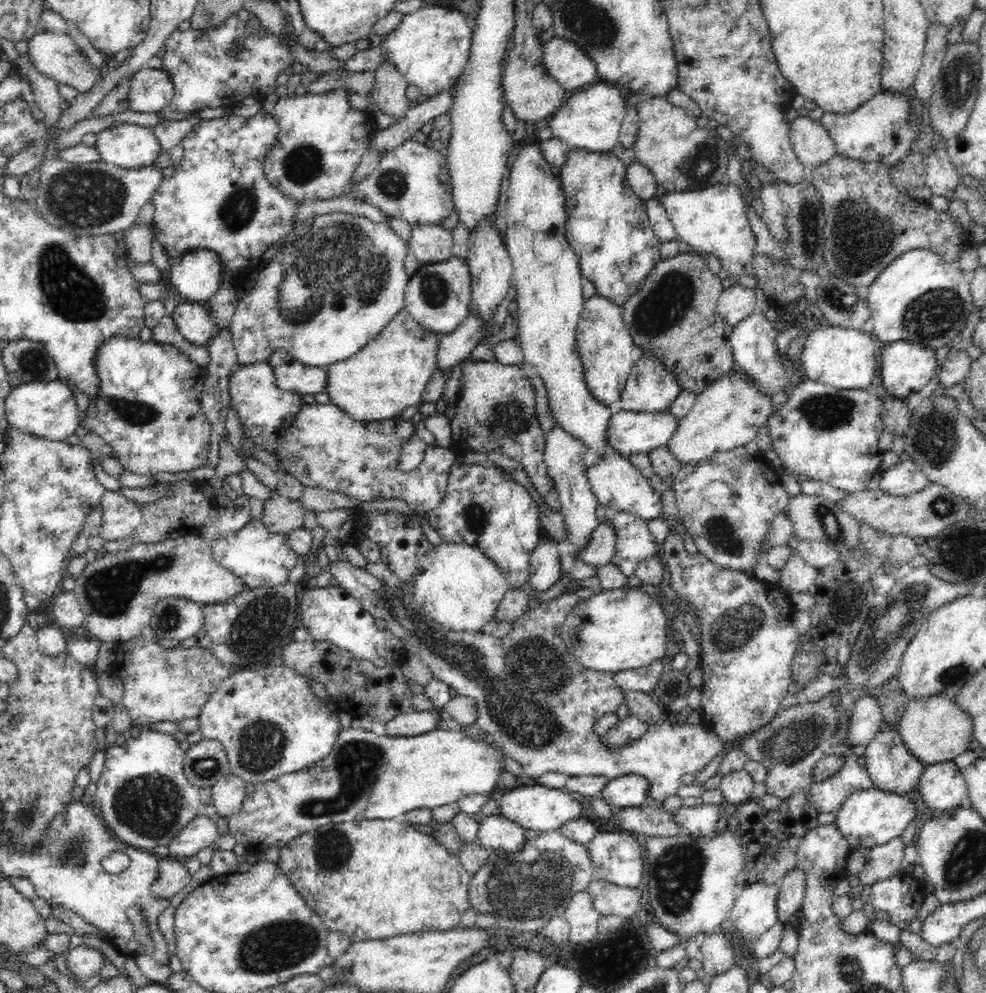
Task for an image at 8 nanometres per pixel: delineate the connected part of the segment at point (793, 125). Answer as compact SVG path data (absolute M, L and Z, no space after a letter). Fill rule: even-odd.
M799 116L790 123L789 133L796 157L804 166L816 168L837 154L833 138L820 121Z

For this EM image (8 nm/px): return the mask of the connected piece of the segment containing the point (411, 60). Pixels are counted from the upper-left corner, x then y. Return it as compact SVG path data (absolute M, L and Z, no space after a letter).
M423 5L416 12L405 14L398 26L376 46L358 51L341 61L353 73L374 71L382 62L393 64L420 94L427 98L451 90L469 59L473 23L460 9L444 5Z

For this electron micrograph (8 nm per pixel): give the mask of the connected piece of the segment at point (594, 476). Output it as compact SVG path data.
M608 451L599 457L598 462L587 468L587 477L598 504L602 504L610 513L627 512L647 521L661 515L661 495L654 491L650 479L646 478L628 457L617 451Z

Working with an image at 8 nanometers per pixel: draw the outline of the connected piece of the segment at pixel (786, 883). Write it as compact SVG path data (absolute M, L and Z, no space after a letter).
M794 868L780 880L777 894L777 917L780 923L787 923L790 916L800 908L806 884L804 871Z

